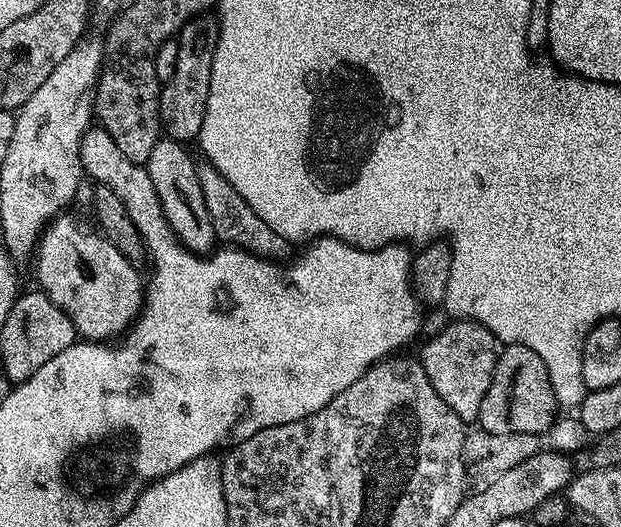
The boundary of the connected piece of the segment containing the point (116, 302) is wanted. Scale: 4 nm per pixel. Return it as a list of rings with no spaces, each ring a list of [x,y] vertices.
[[[71,212],[52,218],[33,251],[35,278],[39,281],[38,289],[69,316],[80,339],[107,342],[118,339],[139,317],[145,301],[145,278],[139,275],[140,267],[136,263],[130,262],[102,233],[92,230],[87,230],[86,224],[74,218]]]

